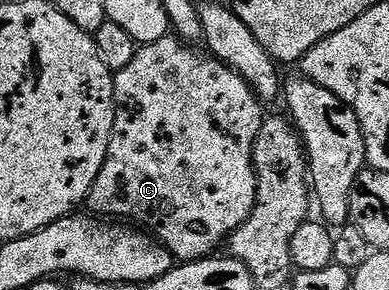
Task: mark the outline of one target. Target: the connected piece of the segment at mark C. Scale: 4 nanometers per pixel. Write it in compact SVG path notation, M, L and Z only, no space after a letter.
M168 35L157 39L157 43L136 48L133 59L124 69L114 74L115 79L115 122L111 132L111 142L105 163L89 191L86 204L91 205L90 212L95 215L106 215L111 219L130 219L140 226L149 227L150 232L158 237L172 257L180 262L198 261L206 259L216 252L219 244L226 242L232 233L245 223L255 206L258 179L255 177L255 161L251 157L251 148L257 139L257 131L261 131L265 116L264 106L256 96L252 85L243 78L237 70L212 55L208 55L202 48L192 48L188 42L175 35Z

